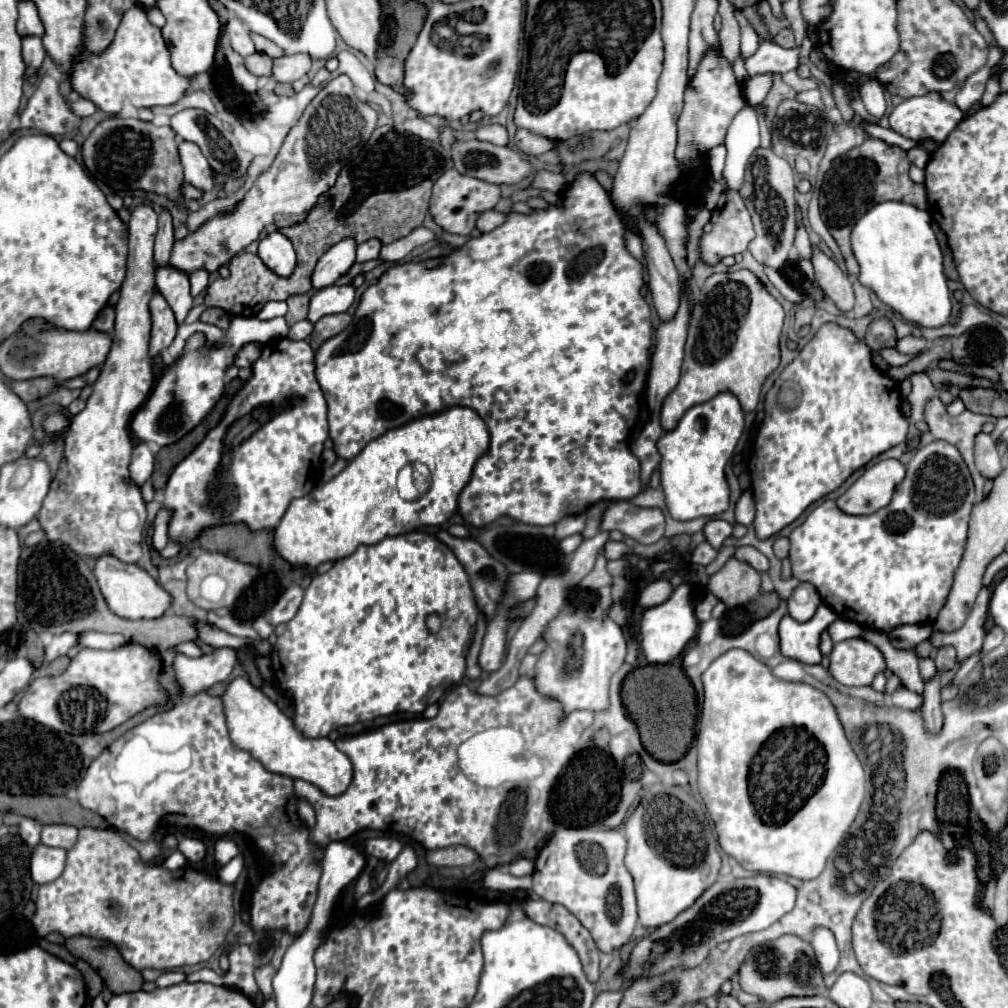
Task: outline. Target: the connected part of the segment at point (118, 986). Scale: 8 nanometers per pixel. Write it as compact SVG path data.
M72 936L64 946L74 958L86 960L100 974L112 994L138 992L142 988L142 974L126 964L120 952L110 942L94 940L88 936Z

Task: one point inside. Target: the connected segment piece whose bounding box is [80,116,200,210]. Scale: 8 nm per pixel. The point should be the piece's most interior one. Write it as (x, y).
(126, 153)

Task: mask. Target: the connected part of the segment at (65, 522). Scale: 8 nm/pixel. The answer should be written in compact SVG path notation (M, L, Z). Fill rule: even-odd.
M140 204L132 210L128 220L128 272L124 284L120 288L120 300L116 304L116 328L112 334L112 348L104 362L102 374L92 386L92 396L86 402L86 408L72 418L66 444L64 458L60 468L52 480L50 492L42 504L38 520L48 540L60 540L74 548L82 558L98 558L102 554L114 554L122 562L138 562L142 556L142 528L146 524L146 504L140 496L140 488L130 480L128 466L132 456L132 440L130 440L130 418L144 404L152 388L152 368L148 354L150 340L150 310L148 302L154 294L154 236L156 236L156 212L152 206ZM124 512L132 512L134 520L122 520Z

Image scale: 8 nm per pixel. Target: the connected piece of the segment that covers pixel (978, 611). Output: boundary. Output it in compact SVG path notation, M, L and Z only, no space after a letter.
M982 588L964 626L954 632L938 634L938 630L936 630L936 632L932 632L930 642L954 646L956 654L958 654L958 662L964 662L970 656L978 654L982 650L982 640L984 640L984 622L988 616L988 602L990 602L990 592L988 592L988 588Z

